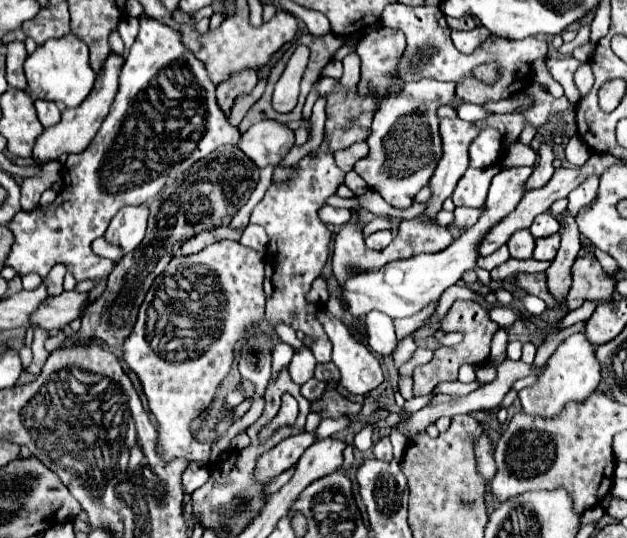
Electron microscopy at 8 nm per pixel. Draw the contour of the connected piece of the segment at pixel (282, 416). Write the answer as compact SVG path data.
M284 394L282 397L281 409L278 411L276 419L266 427L266 431L260 433L260 437L262 437L262 439L268 439L278 427L284 427L284 425L294 426L297 416L298 403L292 396L290 396L290 394Z

